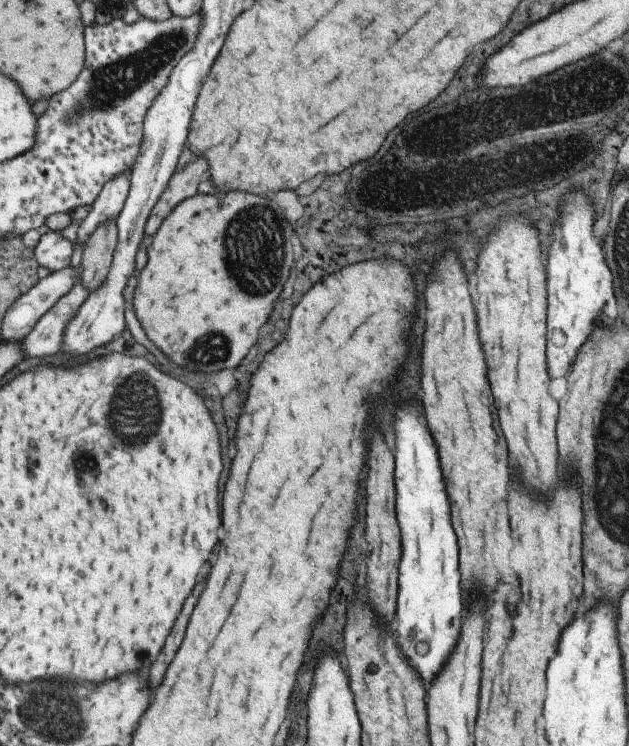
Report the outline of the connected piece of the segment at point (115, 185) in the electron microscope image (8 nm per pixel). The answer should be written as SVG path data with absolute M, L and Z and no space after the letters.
M129 169L103 184L95 201L90 205L89 213L79 222L77 238L72 244L73 247L76 244L85 245L97 226L109 220L113 221L118 216L124 204L129 184Z

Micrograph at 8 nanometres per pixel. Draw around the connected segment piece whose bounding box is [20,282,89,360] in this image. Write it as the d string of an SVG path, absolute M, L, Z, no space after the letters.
M76 282L39 318L35 327L20 341L20 352L25 359L47 358L57 354L62 344L62 331L76 314L89 292Z

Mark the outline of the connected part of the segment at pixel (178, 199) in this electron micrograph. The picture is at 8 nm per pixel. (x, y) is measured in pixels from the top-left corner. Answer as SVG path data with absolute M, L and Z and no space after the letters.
M199 158L191 162L187 168L174 172L167 182L166 190L163 190L156 204L151 208L144 225L143 236L153 236L159 224L175 209L175 206L197 194L199 176L205 172L205 168L207 168L205 162Z

